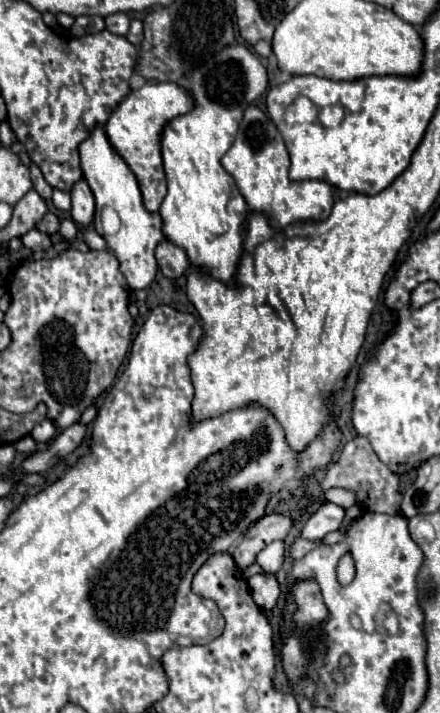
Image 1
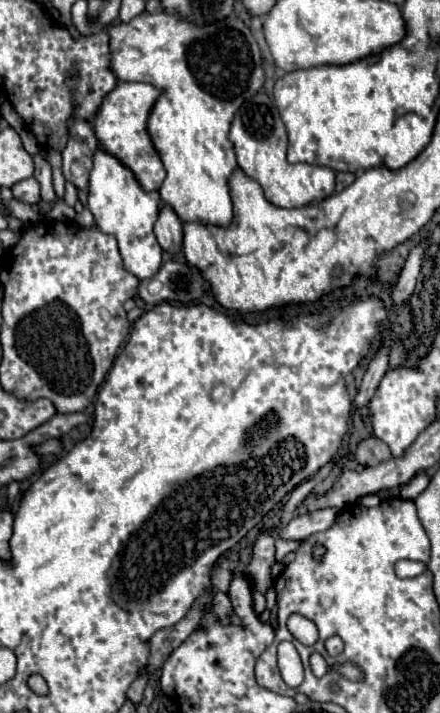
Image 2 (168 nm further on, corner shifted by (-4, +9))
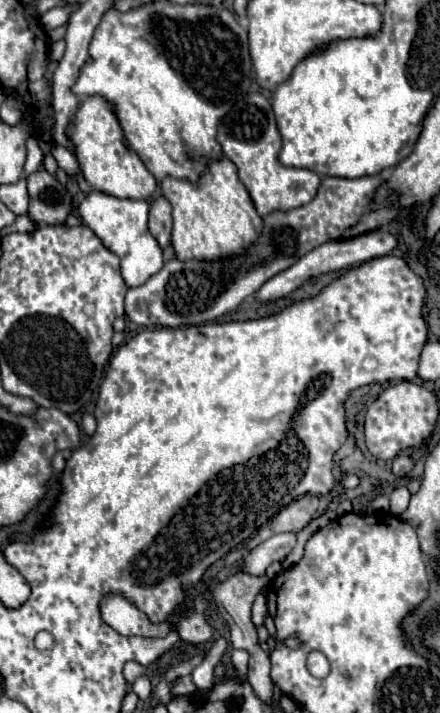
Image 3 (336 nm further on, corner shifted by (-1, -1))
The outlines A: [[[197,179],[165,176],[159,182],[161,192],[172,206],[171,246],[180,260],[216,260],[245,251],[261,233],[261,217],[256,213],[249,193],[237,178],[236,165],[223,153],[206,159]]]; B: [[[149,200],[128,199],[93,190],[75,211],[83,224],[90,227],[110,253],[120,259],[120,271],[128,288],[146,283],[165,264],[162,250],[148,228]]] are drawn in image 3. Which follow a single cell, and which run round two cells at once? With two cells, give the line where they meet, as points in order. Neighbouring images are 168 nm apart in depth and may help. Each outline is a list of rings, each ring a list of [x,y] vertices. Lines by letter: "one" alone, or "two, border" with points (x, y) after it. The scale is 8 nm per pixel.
A: one
B: one

